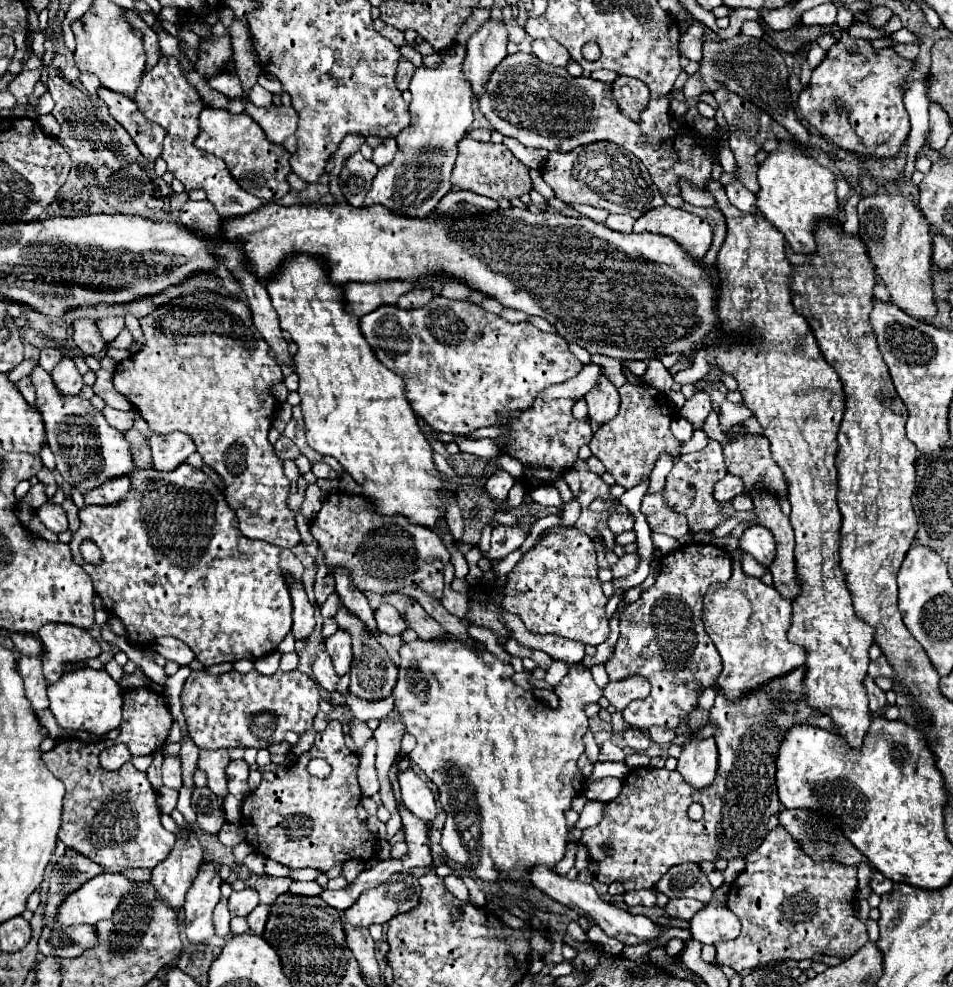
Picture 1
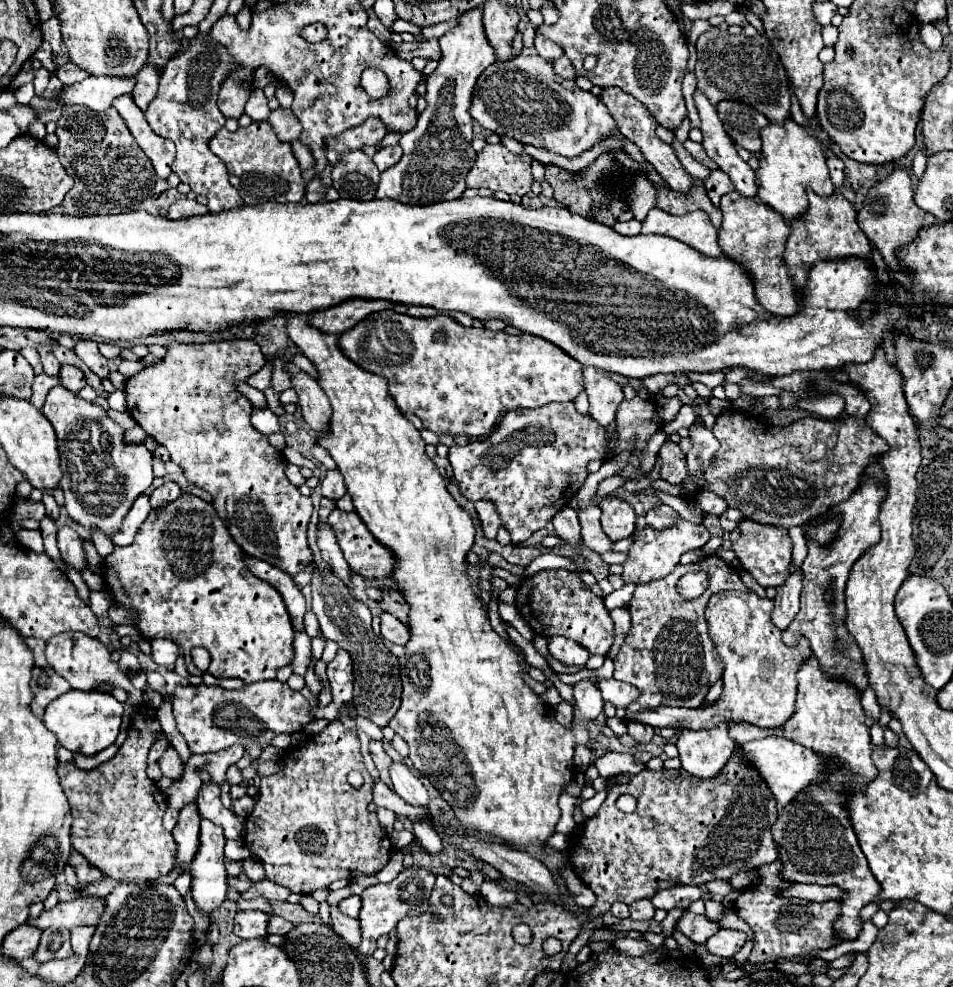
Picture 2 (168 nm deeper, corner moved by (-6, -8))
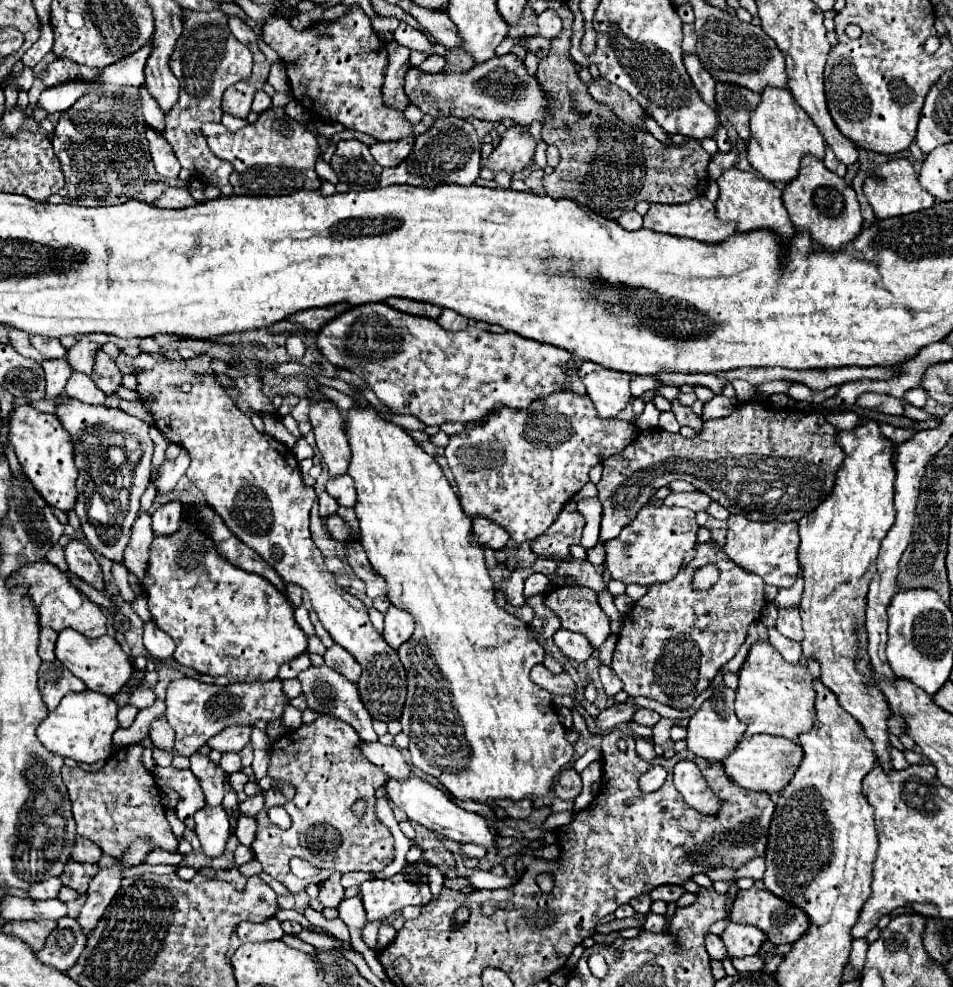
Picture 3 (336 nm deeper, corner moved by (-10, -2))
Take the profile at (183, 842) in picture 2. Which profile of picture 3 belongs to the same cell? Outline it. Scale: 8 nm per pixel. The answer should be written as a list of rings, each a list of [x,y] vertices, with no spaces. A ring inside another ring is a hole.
[[[153,767],[153,775],[159,785],[167,785],[179,793],[179,803],[175,807],[177,817],[187,825],[187,829],[195,829],[193,815],[205,807],[205,797],[199,787],[199,779],[191,773],[191,769],[175,769],[175,767]]]

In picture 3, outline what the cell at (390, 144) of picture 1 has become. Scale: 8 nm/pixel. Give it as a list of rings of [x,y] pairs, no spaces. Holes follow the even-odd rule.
[[[407,137],[401,141],[375,143],[371,145],[371,155],[381,167],[395,167],[409,155],[411,147],[413,147],[413,137]]]

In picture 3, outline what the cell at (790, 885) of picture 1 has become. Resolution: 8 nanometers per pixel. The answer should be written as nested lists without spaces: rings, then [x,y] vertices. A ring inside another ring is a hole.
[[[747,889],[747,891],[739,891],[737,899],[733,903],[733,911],[731,911],[731,919],[735,923],[747,923],[747,925],[755,925],[759,927],[775,945],[783,945],[783,943],[795,943],[797,939],[801,939],[805,935],[805,931],[809,929],[809,919],[807,913],[795,905],[789,905],[787,901],[771,895],[769,891],[759,891],[759,889]]]

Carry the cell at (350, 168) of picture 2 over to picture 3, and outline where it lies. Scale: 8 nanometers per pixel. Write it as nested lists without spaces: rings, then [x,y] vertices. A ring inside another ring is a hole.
[[[339,141],[331,159],[331,167],[339,181],[347,183],[353,191],[367,191],[379,187],[381,169],[371,157],[369,147],[361,141]]]

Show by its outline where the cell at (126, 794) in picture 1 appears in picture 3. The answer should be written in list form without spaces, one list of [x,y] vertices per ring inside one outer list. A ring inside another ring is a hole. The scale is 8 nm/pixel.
[[[139,743],[123,747],[115,751],[107,759],[105,767],[97,773],[87,773],[79,767],[61,769],[63,783],[73,803],[77,833],[97,843],[105,855],[115,859],[119,859],[127,851],[127,845],[131,845],[135,839],[143,839],[153,849],[177,853],[179,839],[173,835],[165,819],[165,807],[161,803],[161,791],[155,783],[155,777],[141,761],[143,751],[145,747]]]

